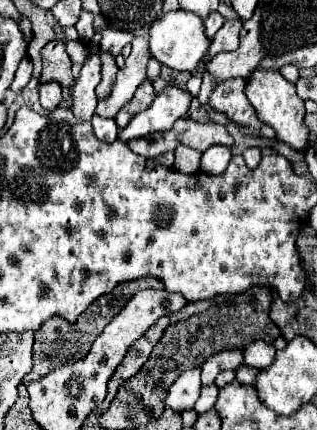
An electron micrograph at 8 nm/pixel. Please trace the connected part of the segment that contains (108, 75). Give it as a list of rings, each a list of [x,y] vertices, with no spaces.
[[[101,52],[101,58],[103,58],[103,70],[101,70],[101,82],[97,86],[97,98],[99,100],[105,100],[111,94],[111,90],[113,90],[115,76],[117,76],[119,68],[117,68],[115,60],[109,54]]]

